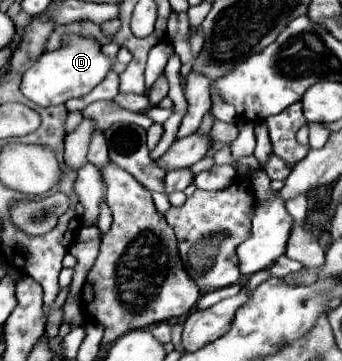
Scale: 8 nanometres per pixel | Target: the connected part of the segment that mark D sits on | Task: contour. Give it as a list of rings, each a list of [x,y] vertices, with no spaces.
[[[67,36],[63,48],[45,52],[25,74],[21,80],[21,92],[41,108],[65,104],[69,98],[81,98],[89,94],[109,72],[111,58],[101,52],[101,46],[93,38],[83,36]]]

